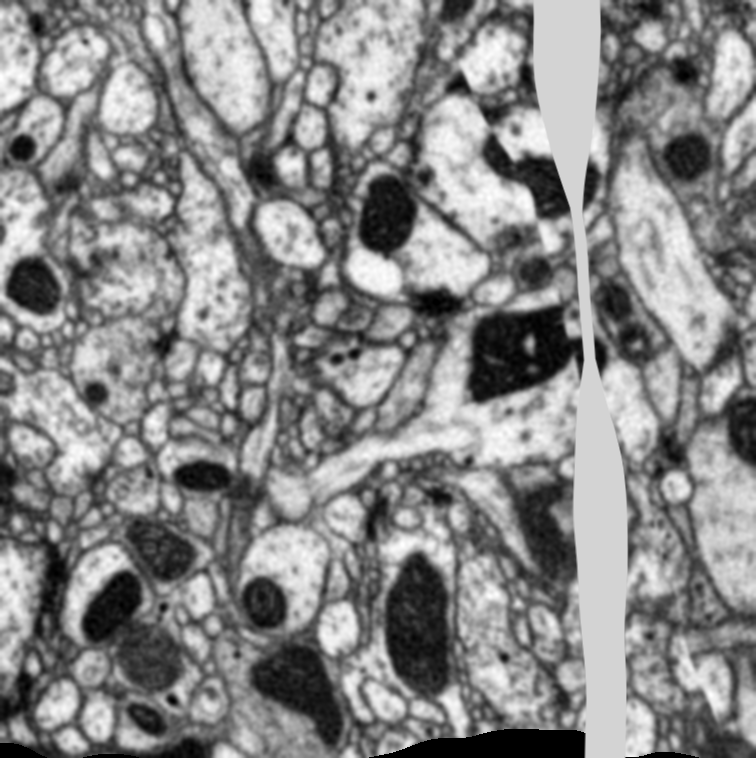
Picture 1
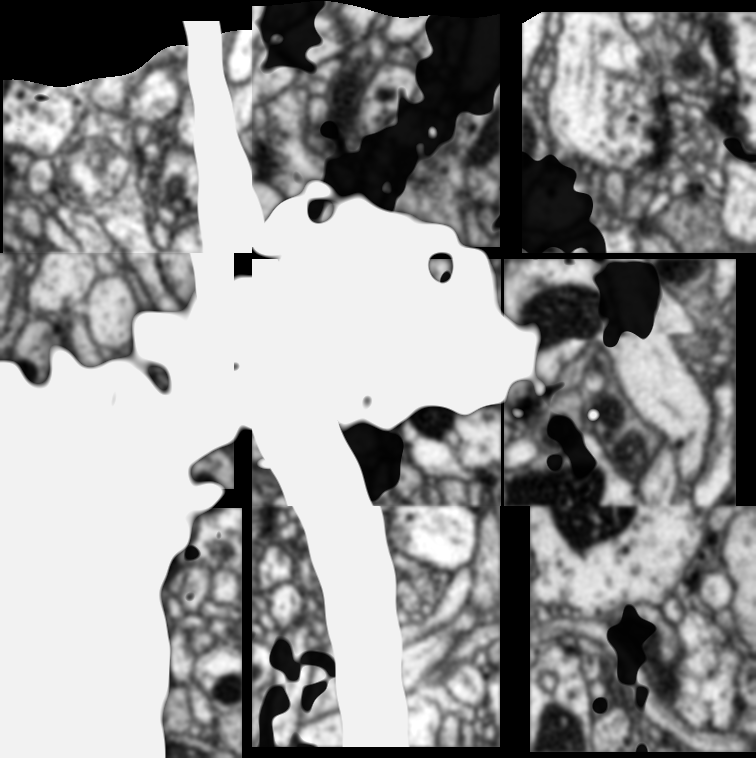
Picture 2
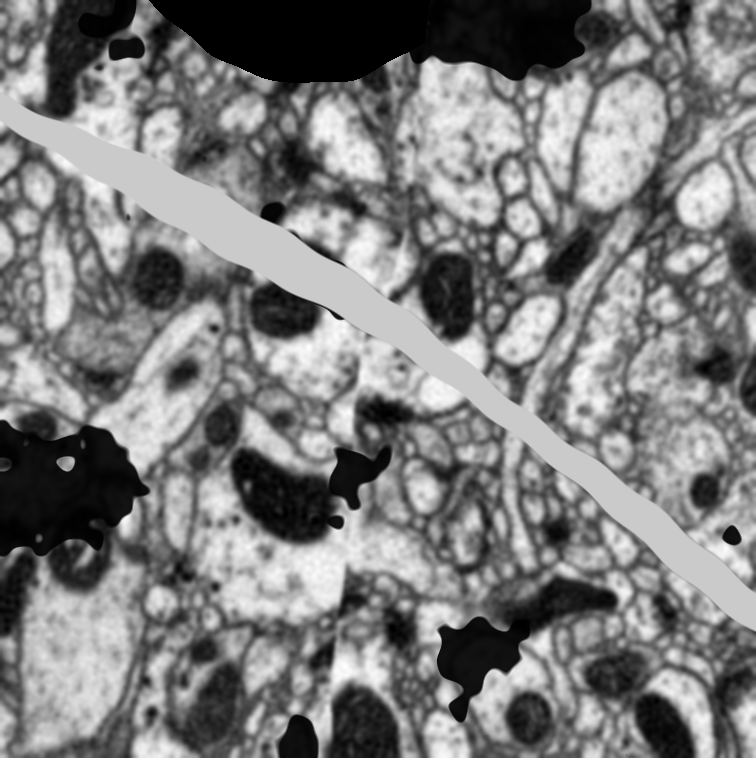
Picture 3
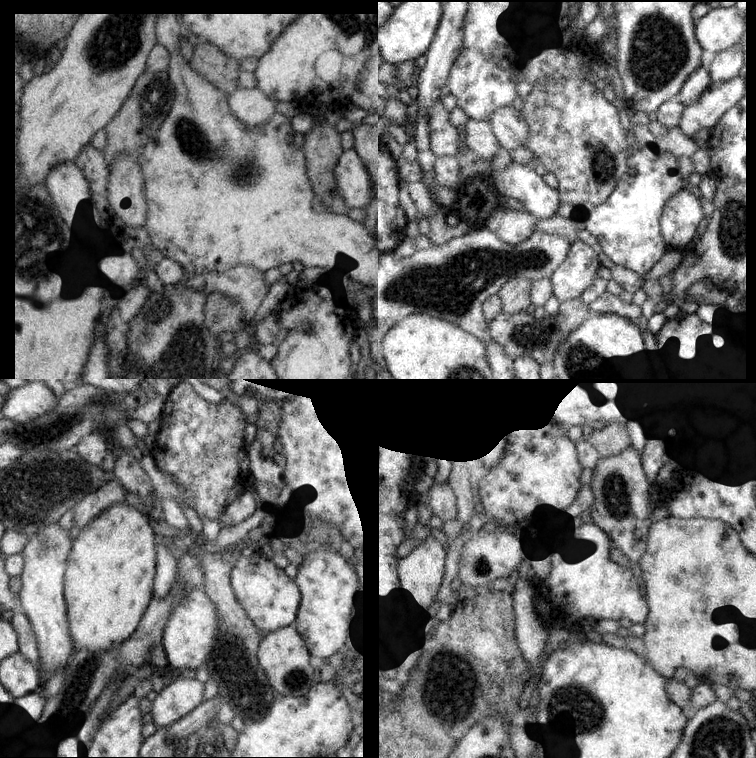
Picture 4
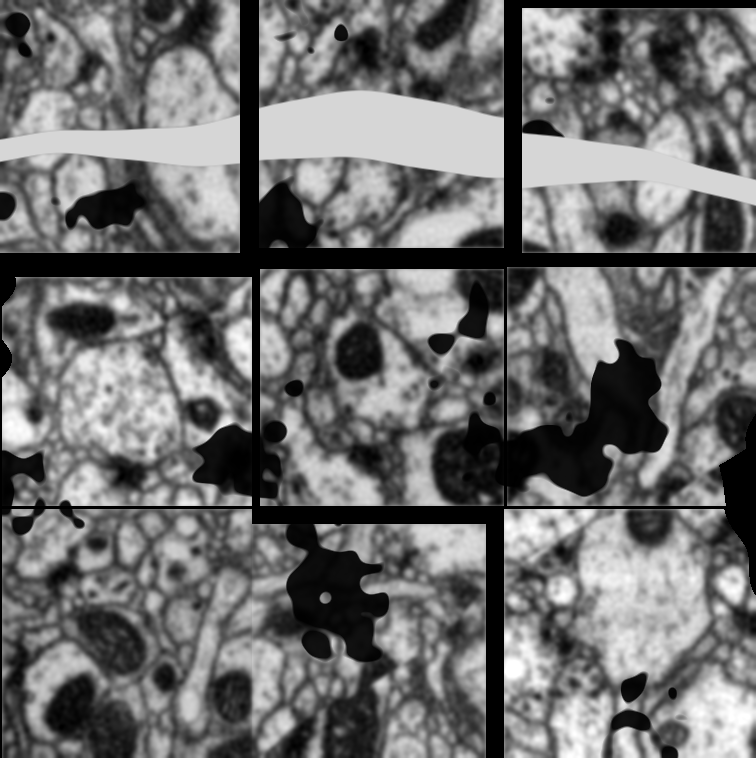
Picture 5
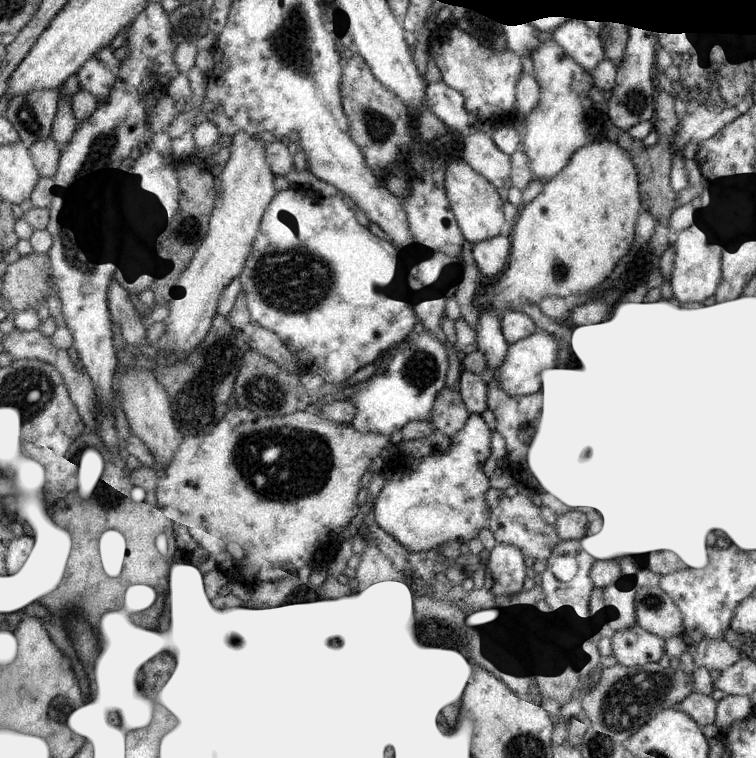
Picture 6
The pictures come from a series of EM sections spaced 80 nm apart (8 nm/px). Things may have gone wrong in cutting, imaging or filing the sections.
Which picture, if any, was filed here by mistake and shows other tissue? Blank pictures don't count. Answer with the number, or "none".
none

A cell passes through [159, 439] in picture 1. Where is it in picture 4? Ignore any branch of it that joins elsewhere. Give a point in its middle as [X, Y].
[518, 182]

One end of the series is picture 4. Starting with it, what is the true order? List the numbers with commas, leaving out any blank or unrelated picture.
4, 3, 1, 2, 5, 6

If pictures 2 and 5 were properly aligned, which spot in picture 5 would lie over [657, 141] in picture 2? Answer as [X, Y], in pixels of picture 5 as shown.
[600, 58]

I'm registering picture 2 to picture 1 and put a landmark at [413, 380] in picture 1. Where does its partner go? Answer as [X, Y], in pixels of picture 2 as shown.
[491, 537]

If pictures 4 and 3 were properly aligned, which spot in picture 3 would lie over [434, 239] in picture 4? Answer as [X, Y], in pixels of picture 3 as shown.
[512, 565]

